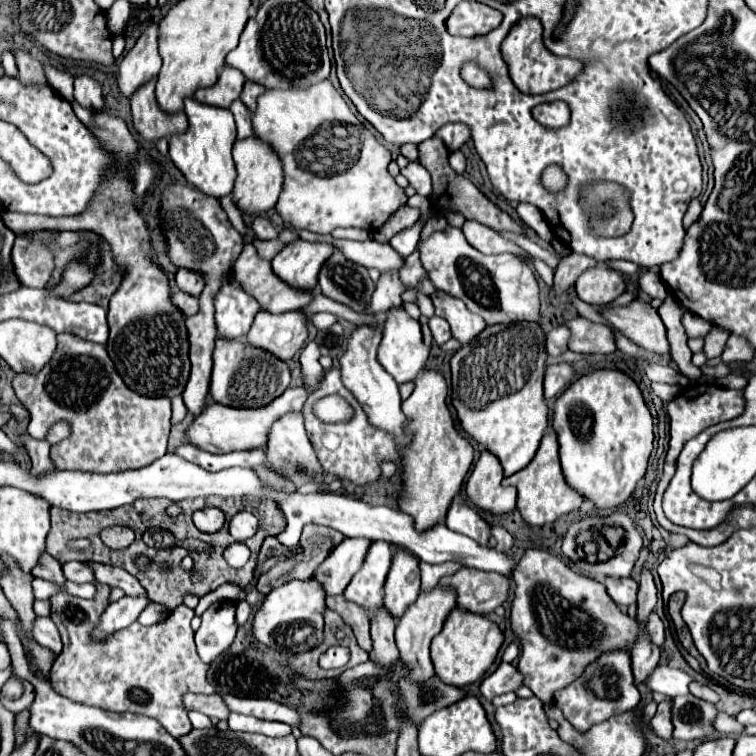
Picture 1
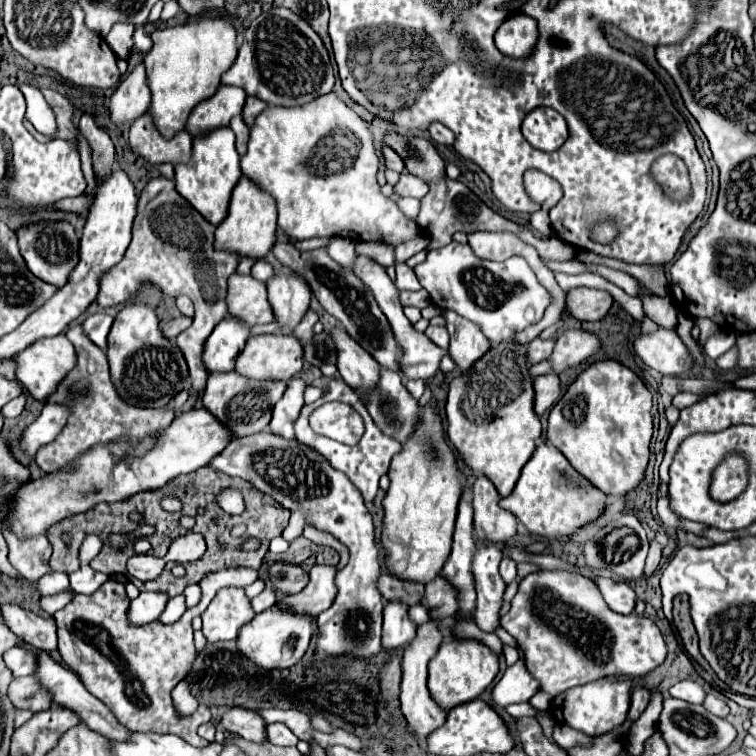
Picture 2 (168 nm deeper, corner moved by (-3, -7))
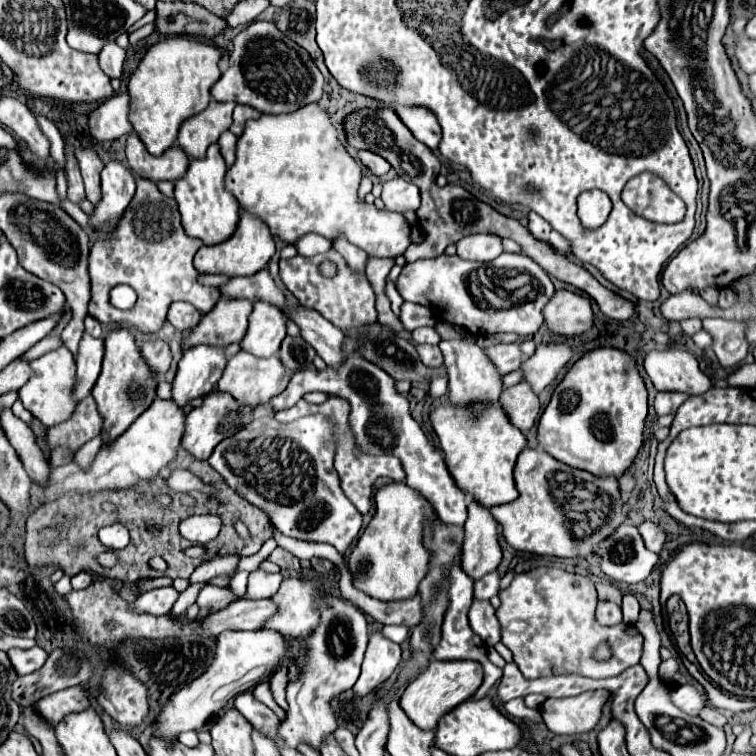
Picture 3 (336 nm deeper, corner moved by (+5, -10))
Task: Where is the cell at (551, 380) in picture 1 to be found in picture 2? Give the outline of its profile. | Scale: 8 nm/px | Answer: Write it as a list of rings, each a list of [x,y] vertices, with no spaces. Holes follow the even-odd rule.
[[[556,373],[540,375],[534,377],[534,391],[536,391],[536,401],[534,401],[534,411],[542,415],[546,409],[554,407],[560,401],[560,379]]]

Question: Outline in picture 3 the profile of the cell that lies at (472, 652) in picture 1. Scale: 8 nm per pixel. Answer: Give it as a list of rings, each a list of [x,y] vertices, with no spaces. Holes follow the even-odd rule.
[[[432,660],[428,664],[426,672],[408,684],[408,688],[402,694],[400,706],[402,706],[404,714],[410,718],[410,722],[418,724],[422,730],[436,730],[438,720],[444,714],[448,714],[450,710],[454,710],[458,704],[468,700],[478,690],[478,686],[482,684],[482,678],[484,678],[484,674],[482,674],[482,666],[478,666],[478,662]]]

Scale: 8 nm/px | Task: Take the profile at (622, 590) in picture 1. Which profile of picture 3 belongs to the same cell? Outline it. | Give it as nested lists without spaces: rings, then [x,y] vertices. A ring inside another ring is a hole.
[[[598,602],[596,620],[598,620],[598,624],[602,624],[602,626],[622,624],[622,610],[620,610],[620,606],[614,604],[614,602]]]

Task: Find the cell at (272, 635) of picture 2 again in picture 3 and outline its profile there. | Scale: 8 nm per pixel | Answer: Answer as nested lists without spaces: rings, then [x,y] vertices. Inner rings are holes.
[[[274,630],[254,632],[222,632],[216,640],[216,656],[212,666],[188,686],[174,692],[162,706],[160,716],[154,720],[154,738],[176,742],[182,732],[200,730],[208,718],[220,714],[224,706],[238,694],[252,690],[258,682],[268,678],[286,656],[286,640]]]

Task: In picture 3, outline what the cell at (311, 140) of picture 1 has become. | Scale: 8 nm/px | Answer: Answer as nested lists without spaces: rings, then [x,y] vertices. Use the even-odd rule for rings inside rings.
[[[308,104],[290,114],[262,114],[258,120],[246,122],[244,134],[238,138],[236,144],[236,160],[226,172],[224,186],[238,200],[242,210],[264,220],[272,236],[278,236],[288,244],[294,244],[308,232],[316,232],[328,240],[334,240],[336,234],[344,234],[368,256],[392,258],[404,254],[404,250],[410,246],[410,222],[404,214],[376,210],[376,206],[360,202],[356,194],[360,180],[362,168],[336,138],[336,130],[328,112],[322,110],[318,104]]]

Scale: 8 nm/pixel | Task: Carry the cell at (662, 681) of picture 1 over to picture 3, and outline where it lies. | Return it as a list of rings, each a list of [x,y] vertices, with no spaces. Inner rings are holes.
[[[692,684],[670,690],[670,698],[682,712],[686,712],[690,716],[698,716],[702,706],[706,706],[706,702],[702,700],[702,694]]]

